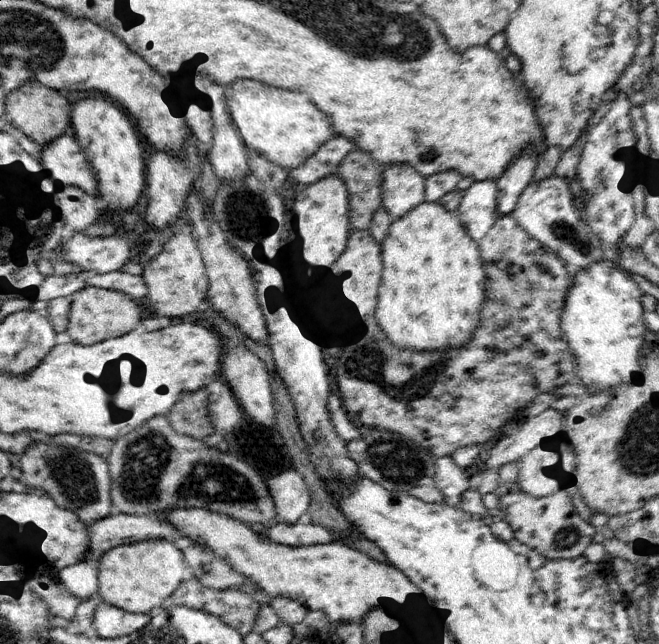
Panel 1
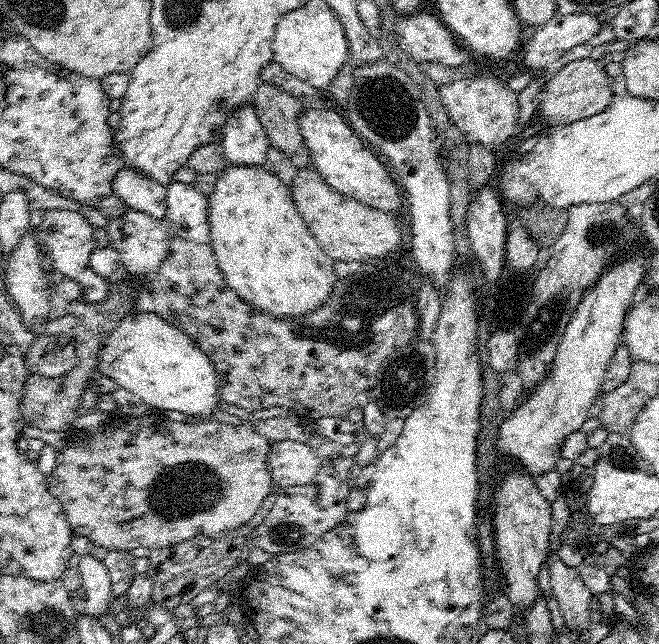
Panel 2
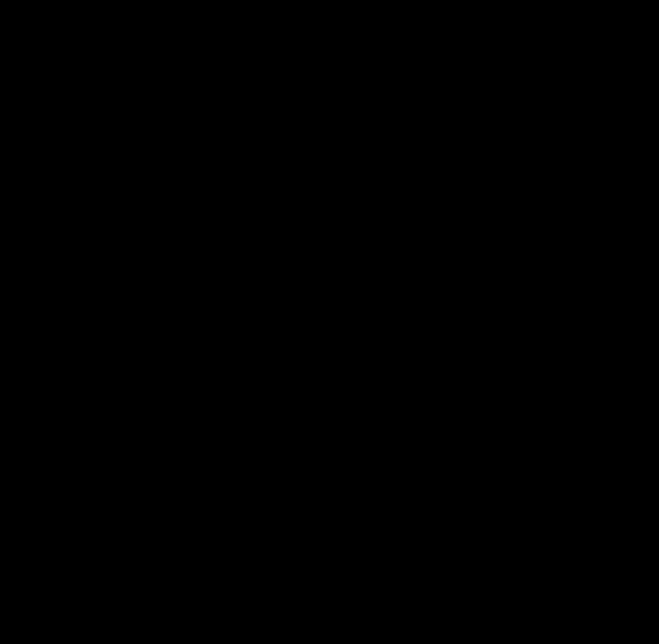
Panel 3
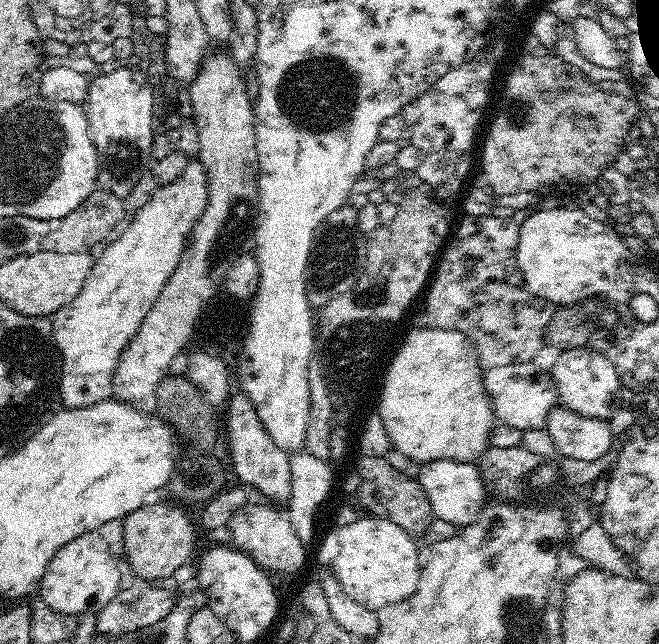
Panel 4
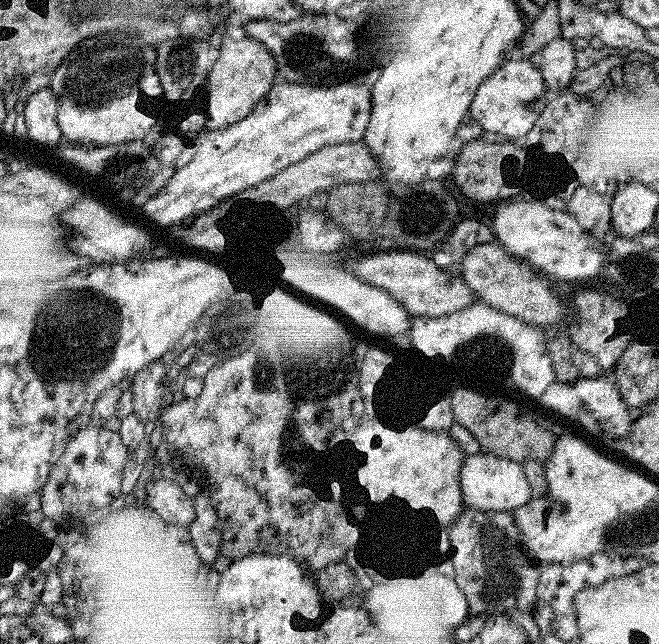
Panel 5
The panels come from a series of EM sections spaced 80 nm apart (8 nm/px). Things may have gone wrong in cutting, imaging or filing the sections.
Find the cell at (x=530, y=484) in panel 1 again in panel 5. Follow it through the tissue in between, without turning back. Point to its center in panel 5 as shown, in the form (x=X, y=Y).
(x=168, y=500)

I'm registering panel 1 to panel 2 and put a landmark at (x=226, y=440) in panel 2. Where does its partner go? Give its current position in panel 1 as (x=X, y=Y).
(x=608, y=400)

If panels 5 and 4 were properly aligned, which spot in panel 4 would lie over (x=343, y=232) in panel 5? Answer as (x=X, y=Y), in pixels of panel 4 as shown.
(x=209, y=405)

